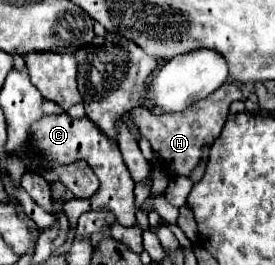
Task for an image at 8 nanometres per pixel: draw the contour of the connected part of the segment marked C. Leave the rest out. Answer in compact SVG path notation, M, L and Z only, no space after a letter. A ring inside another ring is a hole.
M62 113L62 115L44 115L42 121L36 121L34 129L30 129L30 137L34 137L34 145L38 145L38 153L42 153L42 157L58 161L62 165L74 163L74 153L78 153L78 157L88 161L88 165L94 169L94 173L96 173L100 181L98 193L94 197L90 197L88 202L74 197L64 205L64 215L68 217L69 227L74 232L80 213L92 209L108 209L114 213L120 224L127 227L134 227L136 225L134 181L130 179L126 163L122 161L118 143L110 141L104 133L100 133L92 121L88 121L86 117L84 119L72 119L68 113Z

